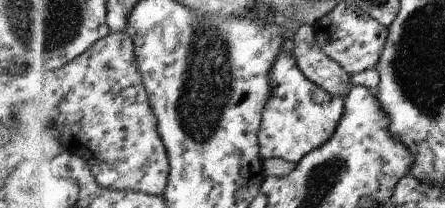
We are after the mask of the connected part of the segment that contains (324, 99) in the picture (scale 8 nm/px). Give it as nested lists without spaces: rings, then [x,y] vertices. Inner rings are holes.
[[[289,47],[275,63],[271,71],[273,95],[265,107],[260,132],[260,144],[264,159],[283,158],[299,163],[307,153],[327,143],[345,114],[345,99],[329,95],[325,89],[308,80],[295,61]]]

